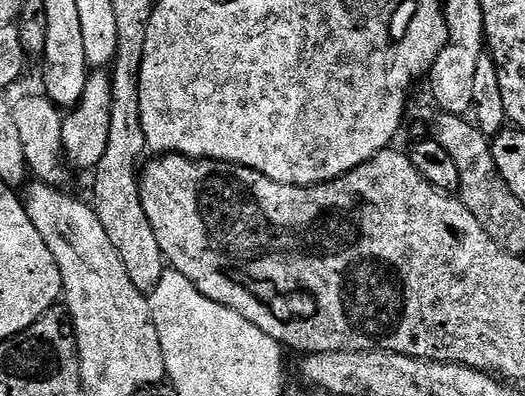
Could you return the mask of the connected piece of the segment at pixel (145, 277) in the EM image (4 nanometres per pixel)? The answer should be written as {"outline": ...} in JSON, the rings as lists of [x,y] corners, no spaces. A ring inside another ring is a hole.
{"outline":[[[123,90],[121,96],[113,96],[108,144],[98,159],[94,173],[96,176],[93,204],[97,217],[103,222],[108,237],[120,254],[128,276],[136,288],[147,296],[157,288],[165,271],[165,263],[154,231],[151,230],[142,209],[139,180],[136,171],[133,172],[133,160],[130,157],[133,142],[139,142],[141,137],[138,96],[133,96],[131,90]],[[111,190],[114,190],[112,194]]]}

